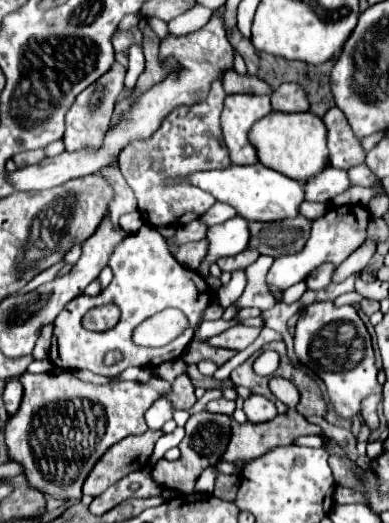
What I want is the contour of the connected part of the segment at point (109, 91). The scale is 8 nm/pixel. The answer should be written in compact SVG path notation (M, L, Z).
M115 63L111 67L109 73L101 75L97 79L97 83L91 83L73 103L73 107L69 109L67 113L67 131L65 131L65 137L63 137L63 143L65 143L65 151L81 151L81 149L87 149L87 147L101 147L101 141L105 137L105 129L109 127L109 119L111 119L111 113L113 113L113 107L115 107L115 101L123 89L123 79L125 79L125 67L121 63Z

